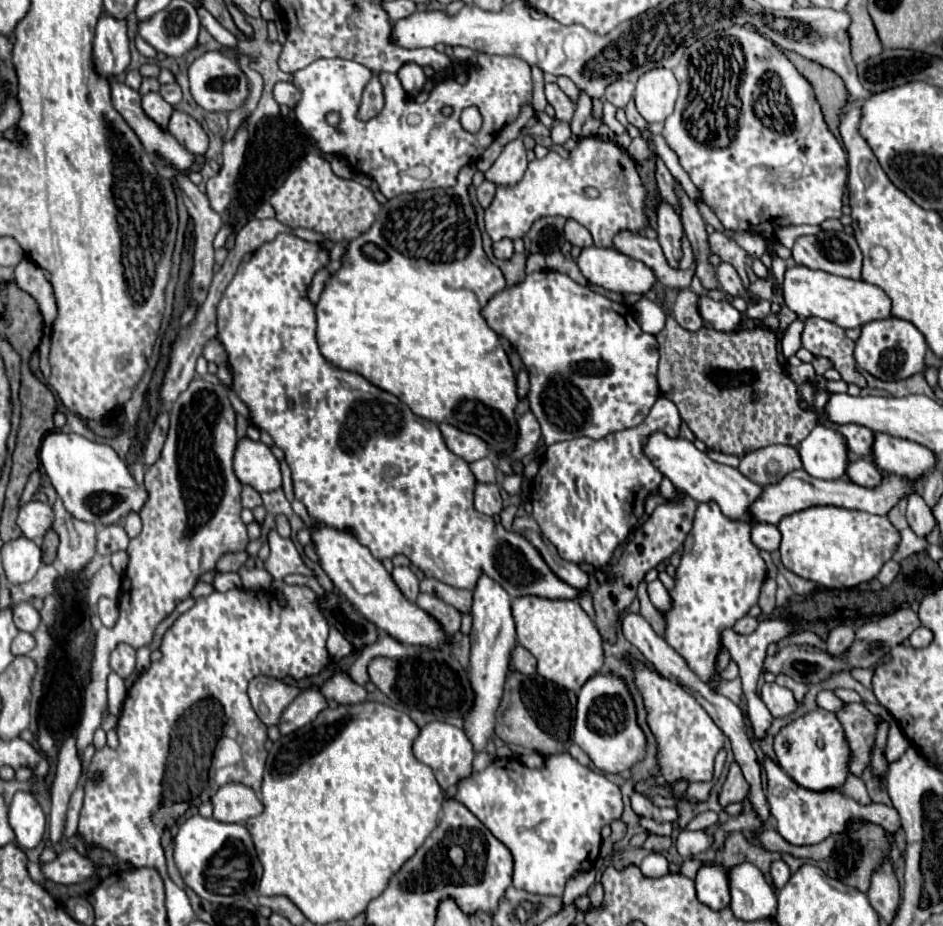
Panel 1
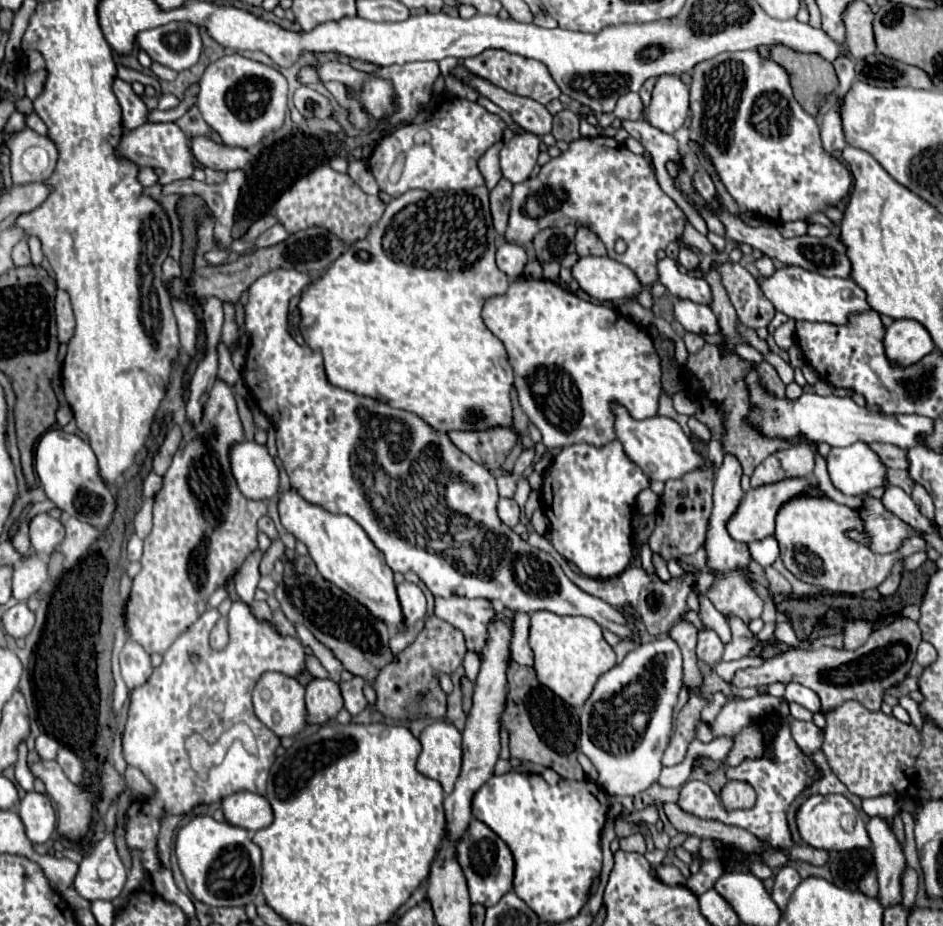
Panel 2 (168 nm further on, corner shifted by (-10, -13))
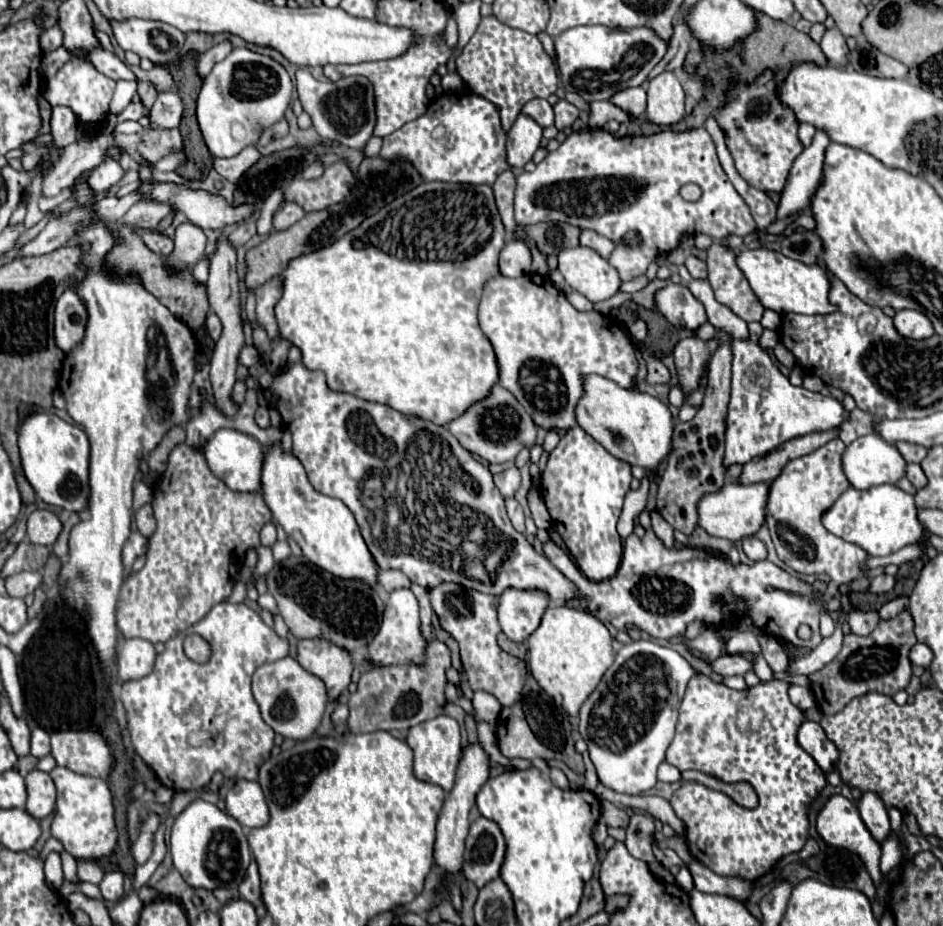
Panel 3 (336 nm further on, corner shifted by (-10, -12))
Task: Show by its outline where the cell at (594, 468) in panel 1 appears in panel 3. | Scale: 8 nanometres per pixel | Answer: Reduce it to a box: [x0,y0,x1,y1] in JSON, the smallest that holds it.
[541,427,631,581]

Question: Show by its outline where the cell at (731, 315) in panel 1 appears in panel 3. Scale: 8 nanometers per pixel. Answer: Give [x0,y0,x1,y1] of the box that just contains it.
[655,283,707,331]

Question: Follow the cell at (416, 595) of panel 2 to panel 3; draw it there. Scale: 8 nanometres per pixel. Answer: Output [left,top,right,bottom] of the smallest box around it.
[367,589,425,665]

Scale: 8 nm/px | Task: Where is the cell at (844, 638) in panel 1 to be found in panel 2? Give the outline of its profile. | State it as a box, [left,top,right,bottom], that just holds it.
[845,620,873,650]

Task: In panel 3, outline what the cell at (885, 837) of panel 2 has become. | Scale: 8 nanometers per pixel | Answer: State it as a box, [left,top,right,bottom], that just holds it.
[857,793,891,843]

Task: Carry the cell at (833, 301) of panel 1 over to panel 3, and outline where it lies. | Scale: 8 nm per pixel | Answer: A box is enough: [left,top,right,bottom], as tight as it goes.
[737,247,837,315]

